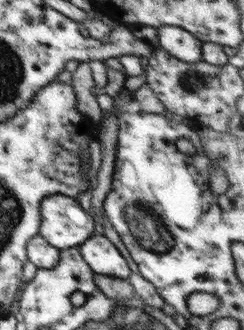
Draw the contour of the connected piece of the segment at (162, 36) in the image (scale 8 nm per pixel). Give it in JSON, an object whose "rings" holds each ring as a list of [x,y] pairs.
{"rings":[[[166,25],[157,29],[160,48],[180,61],[198,63],[202,61],[202,44],[193,33],[178,26]]]}

